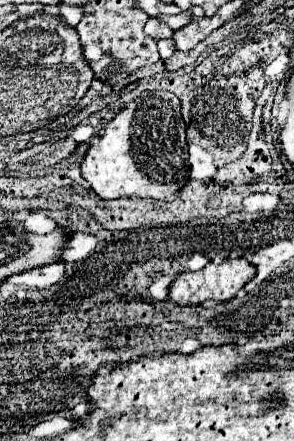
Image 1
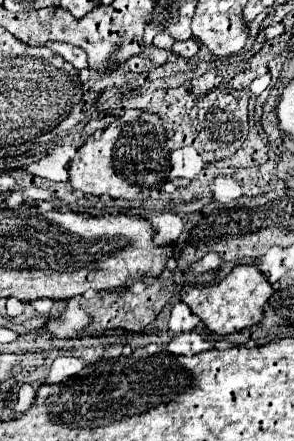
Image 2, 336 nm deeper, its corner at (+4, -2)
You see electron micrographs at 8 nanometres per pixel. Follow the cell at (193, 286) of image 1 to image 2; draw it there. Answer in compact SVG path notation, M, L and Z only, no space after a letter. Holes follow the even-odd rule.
M238 265L234 271L218 285L208 287L184 287L180 299L196 313L202 323L218 335L228 335L256 325L264 315L264 305L272 297L272 285L254 265Z

